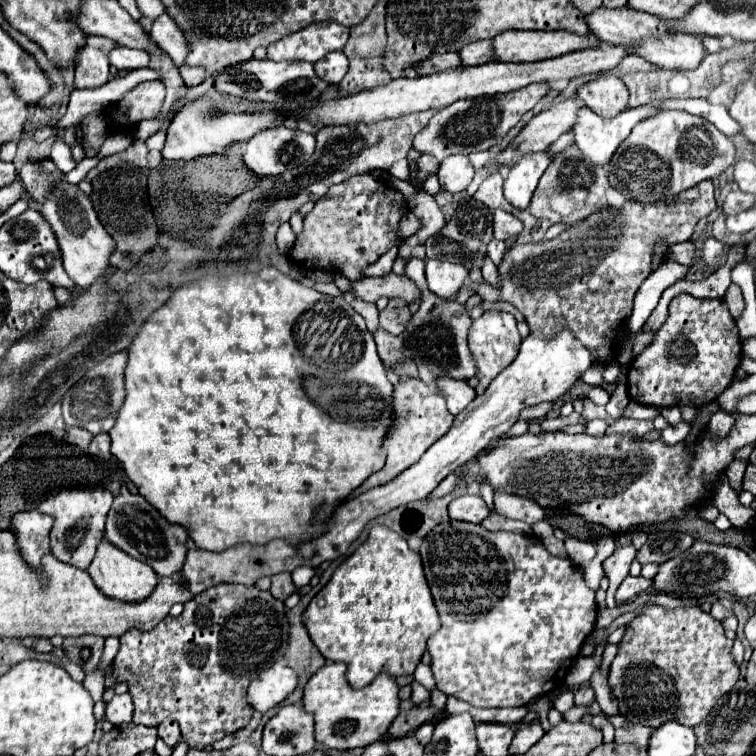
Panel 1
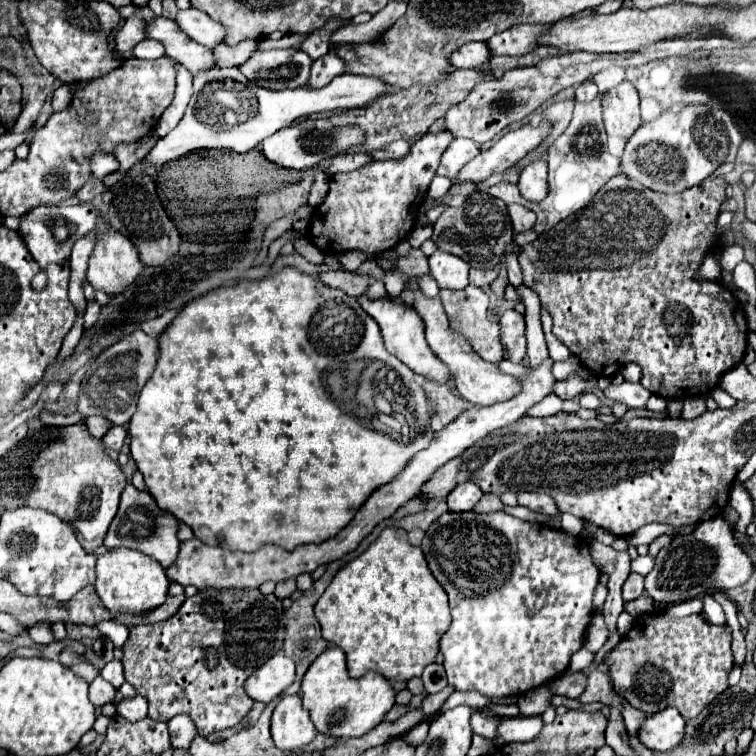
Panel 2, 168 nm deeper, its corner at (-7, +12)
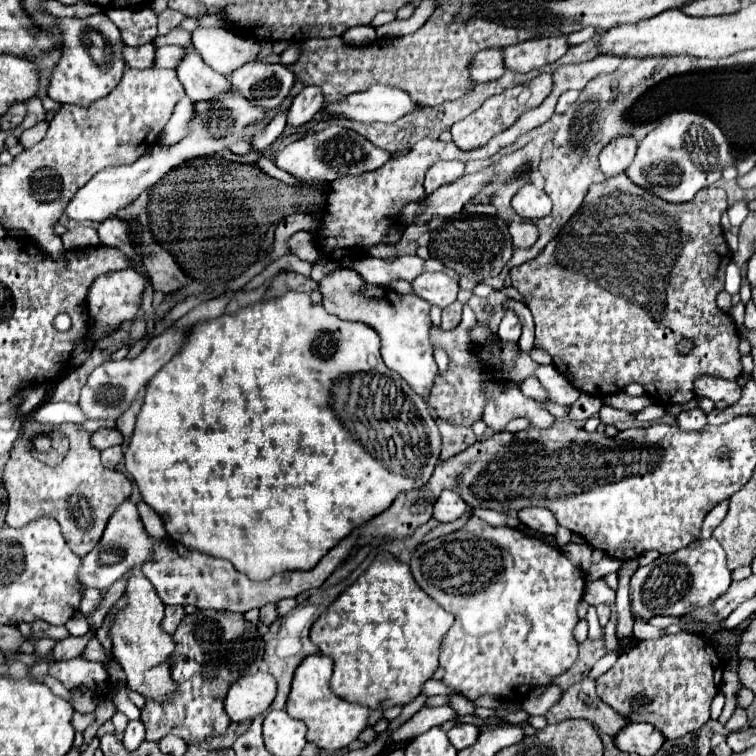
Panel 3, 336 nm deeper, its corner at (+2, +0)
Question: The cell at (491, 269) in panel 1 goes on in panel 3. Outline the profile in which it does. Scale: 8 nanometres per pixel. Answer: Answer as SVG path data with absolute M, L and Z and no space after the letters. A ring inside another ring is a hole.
M529 376L529 378L521 384L521 392L523 392L525 396L533 398L533 400L539 400L539 402L549 400L549 398L547 398L547 390L541 386L541 382L539 382L535 376Z

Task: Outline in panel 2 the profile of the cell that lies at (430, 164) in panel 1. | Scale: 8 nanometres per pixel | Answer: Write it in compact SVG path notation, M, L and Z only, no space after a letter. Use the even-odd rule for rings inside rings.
M450 132L424 134L402 160L374 160L354 172L330 176L328 196L310 220L310 240L328 256L348 250L362 250L368 256L378 256L380 252L392 250L416 228L420 204L426 198L440 156L452 140L454 136L450 136Z

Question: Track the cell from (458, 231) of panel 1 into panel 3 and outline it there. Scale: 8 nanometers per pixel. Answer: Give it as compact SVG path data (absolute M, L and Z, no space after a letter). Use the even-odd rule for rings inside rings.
M463 212L443 220L435 230L431 230L429 254L431 258L443 262L447 268L455 270L459 276L467 276L469 280L481 282L485 278L497 276L503 270L503 266L513 256L513 242L505 220Z

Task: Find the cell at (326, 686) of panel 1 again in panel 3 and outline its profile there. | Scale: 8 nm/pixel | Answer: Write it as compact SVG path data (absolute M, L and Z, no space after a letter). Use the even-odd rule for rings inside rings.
M323 654L307 656L303 664L295 670L295 680L291 682L291 692L287 698L287 714L299 718L307 724L307 740L313 742L317 748L333 752L339 748L349 746L349 742L357 740L357 736L367 728L369 708L361 704L351 704L335 696L329 688L329 678L333 672L331 658Z

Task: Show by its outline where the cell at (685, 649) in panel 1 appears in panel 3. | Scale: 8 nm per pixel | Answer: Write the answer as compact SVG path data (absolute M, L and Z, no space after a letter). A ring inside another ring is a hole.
M677 632L657 640L643 640L633 650L619 656L617 664L597 678L597 694L615 712L631 722L647 722L655 726L667 740L675 740L689 732L699 730L709 720L709 706L721 688L721 662L713 646L697 634Z

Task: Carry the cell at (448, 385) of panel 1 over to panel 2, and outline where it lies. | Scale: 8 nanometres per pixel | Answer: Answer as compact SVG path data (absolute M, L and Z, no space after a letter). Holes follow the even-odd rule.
M410 278L412 290L416 292L416 300L414 300L414 310L420 314L420 318L424 320L426 326L426 342L430 346L430 350L446 364L446 368L450 370L450 374L456 380L456 390L458 394L468 400L470 404L494 404L494 402L502 402L512 398L516 392L520 392L518 382L514 380L514 376L506 376L502 372L498 372L498 368L492 362L484 362L466 342L464 336L456 334L450 330L448 326L448 318L444 314L444 308L440 304L438 298L424 298L416 286L416 278Z

